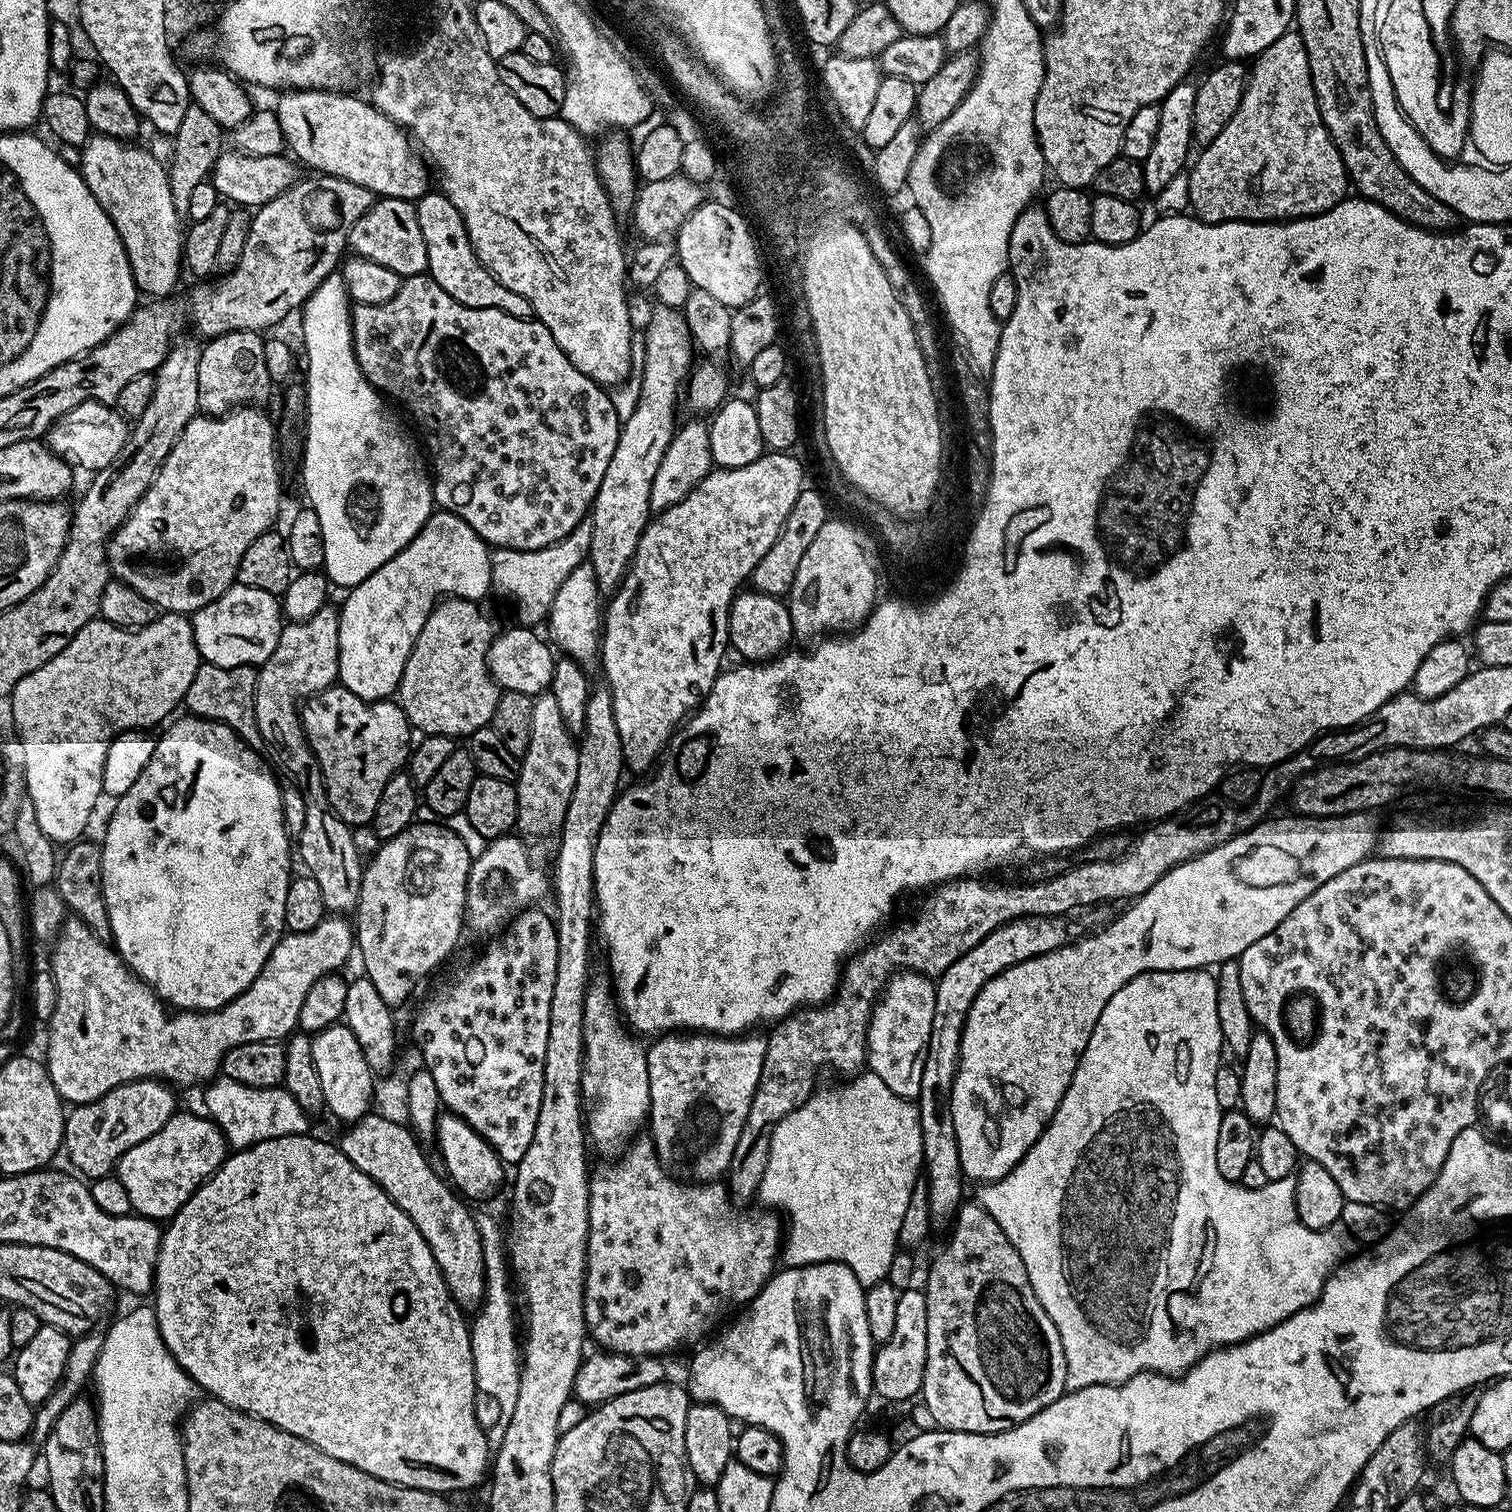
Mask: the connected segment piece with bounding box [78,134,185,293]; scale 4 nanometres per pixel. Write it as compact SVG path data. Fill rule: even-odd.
M93 134L84 143L79 153L78 171L84 177L90 194L106 210L108 217L114 222L114 230L118 230L118 238L122 238L122 246L126 250L126 258L130 262L132 276L136 280L137 289L144 292L168 292L176 284L176 279L182 272L182 257L184 255L185 229L180 228L180 216L168 181L168 168L152 152L144 148L135 148L132 142L115 140L109 136Z

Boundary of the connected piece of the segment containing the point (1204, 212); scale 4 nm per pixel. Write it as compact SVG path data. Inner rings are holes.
M1299 31L1282 34L1274 46L1266 46L1266 50L1251 61L1248 85L1244 87L1244 97L1234 118L1226 122L1226 130L1222 130L1214 142L1203 145L1201 152L1204 153L1197 160L1195 157L1187 173L1190 182L1188 202L1191 211L1207 224L1231 220L1299 220L1301 216L1317 216L1330 210L1349 195L1348 171L1322 122L1306 46Z

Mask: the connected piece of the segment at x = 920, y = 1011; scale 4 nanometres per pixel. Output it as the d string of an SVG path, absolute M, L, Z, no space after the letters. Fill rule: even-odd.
M907 970L897 971L873 1003L872 1016L868 1019L867 1067L874 1074L878 1074L878 1078L882 1078L882 1082L886 1082L886 1086L890 1086L890 1090L894 1090L894 1094L911 1101L916 1099L918 1086L922 1086L922 1066L926 1066L930 1025L934 1022L935 993L935 983L929 977Z

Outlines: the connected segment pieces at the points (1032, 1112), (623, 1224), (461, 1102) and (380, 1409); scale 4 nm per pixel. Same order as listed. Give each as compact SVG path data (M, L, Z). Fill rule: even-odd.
M1355 812L1345 816L1291 815L1280 816L1277 820L1269 818L1263 822L1257 822L1251 828L1235 833L1222 846L1218 846L1198 858L1174 866L1174 870L1170 870L1162 878L1158 878L1158 882L1154 882L1154 886L1150 886L1150 890L1146 890L1146 894L1131 901L1125 907L1128 909L1116 921L1113 919L1111 922L1105 923L1099 930L1085 934L1058 950L1035 956L1026 962L1018 962L1014 966L1010 966L1010 970L1002 970L1002 974L990 978L990 982L986 982L986 986L982 986L978 998L974 998L974 1002L970 1006L966 1026L962 1030L960 1068L956 1072L954 1090L952 1091L954 1134L958 1134L958 1158L962 1162L964 1175L969 1181L991 1182L1002 1179L1006 1174L1010 1174L1010 1170L1014 1170L1014 1166L1018 1166L1018 1162L1030 1150L1030 1146L1034 1146L1034 1142L1044 1133L1044 1128L1051 1122L1052 1116L1058 1110L1058 1106L1070 1086L1074 1070L1084 1056L1086 1042L1090 1042L1090 1034L1094 1034L1094 1026L1098 1022L1098 1018L1102 1018L1102 1010L1106 1010L1106 1002L1110 1002L1110 998L1114 998L1114 994L1118 990L1122 990L1122 986L1126 986L1126 982L1130 982L1136 976L1141 976L1143 972L1177 972L1191 968L1204 970L1209 966L1219 966L1225 960L1239 958L1246 950L1246 946L1254 946L1254 942L1258 942L1258 938L1266 938L1266 934L1270 934L1270 930L1274 930L1274 926L1278 926L1278 922L1282 922L1282 918L1286 918L1286 914L1290 914L1290 910L1294 910L1294 906L1298 906L1298 902L1310 898L1310 894L1314 894L1314 890L1318 890L1318 886L1330 882L1330 878L1342 874L1342 870L1369 859L1377 847L1378 827L1376 828L1375 815L1367 812Z
M633 1139L615 1162L605 1163L608 1165L598 1169L597 1172L595 1169L588 1182L588 1272L584 1275L584 1327L591 1343L593 1340L596 1346L605 1352L616 1352L620 1356L629 1358L646 1356L664 1358L667 1357L667 1352L672 1352L683 1344L692 1344L700 1339L703 1341L705 1339L703 1336L727 1312L735 1313L743 1309L760 1293L762 1286L766 1286L768 1279L777 1271L776 1260L778 1264L782 1256L782 1220L779 1215L768 1210L760 1210L764 1212L751 1216L748 1212L739 1212L738 1209L732 1208L736 1206L723 1183L681 1182L660 1163L651 1139L640 1139Z
M533 906L525 912L519 912L512 923L491 941L492 944L472 964L469 976L460 976L449 984L444 984L424 1005L412 1024L412 1036L420 1047L423 1067L434 1078L434 1086L440 1095L441 1105L449 1113L468 1123L497 1153L503 1163L515 1166L526 1154L530 1138L534 1138L534 1126L538 1126L538 1110L542 1106L542 1082L544 1081L544 1063L546 1062L546 1042L550 1038L550 998L554 998L554 978L558 970L558 934L556 921L551 915L543 912L543 907Z
M305 1134L272 1138L269 1141L250 1145L240 1151L233 1151L221 1167L206 1179L196 1193L176 1212L175 1216L167 1221L160 1238L160 1249L156 1259L155 1296L154 1307L158 1318L158 1330L162 1334L162 1342L170 1350L170 1354L174 1354L178 1366L182 1366L182 1370L186 1370L186 1374L195 1382L197 1389L204 1391L205 1388L208 1391L205 1393L211 1399L226 1402L243 1412L251 1412L253 1416L262 1418L282 1430L286 1430L290 1434L318 1446L318 1450L330 1454L330 1458L338 1458L350 1466L358 1466L358 1470L366 1470L366 1474L374 1474L374 1478L382 1478L386 1482L394 1482L402 1486L410 1486L418 1490L430 1490L441 1494L464 1492L467 1488L478 1487L483 1480L485 1483L490 1472L490 1448L488 1452L488 1436L485 1430L480 1428L478 1422L475 1421L474 1416L474 1398L478 1389L476 1386L476 1371L472 1361L472 1334L469 1321L467 1319L464 1321L465 1313L457 1306L455 1298L449 1294L446 1282L440 1273L438 1262L434 1258L426 1238L422 1238L418 1226L414 1226L414 1222L410 1222L408 1215L371 1178L366 1174L362 1174L362 1170L358 1170L358 1166L354 1166L354 1162L350 1162L350 1158L346 1158L346 1154L340 1151L335 1143L327 1144L324 1140L315 1140L312 1134ZM396 1296L406 1298L406 1312L404 1314L395 1313L394 1302Z

